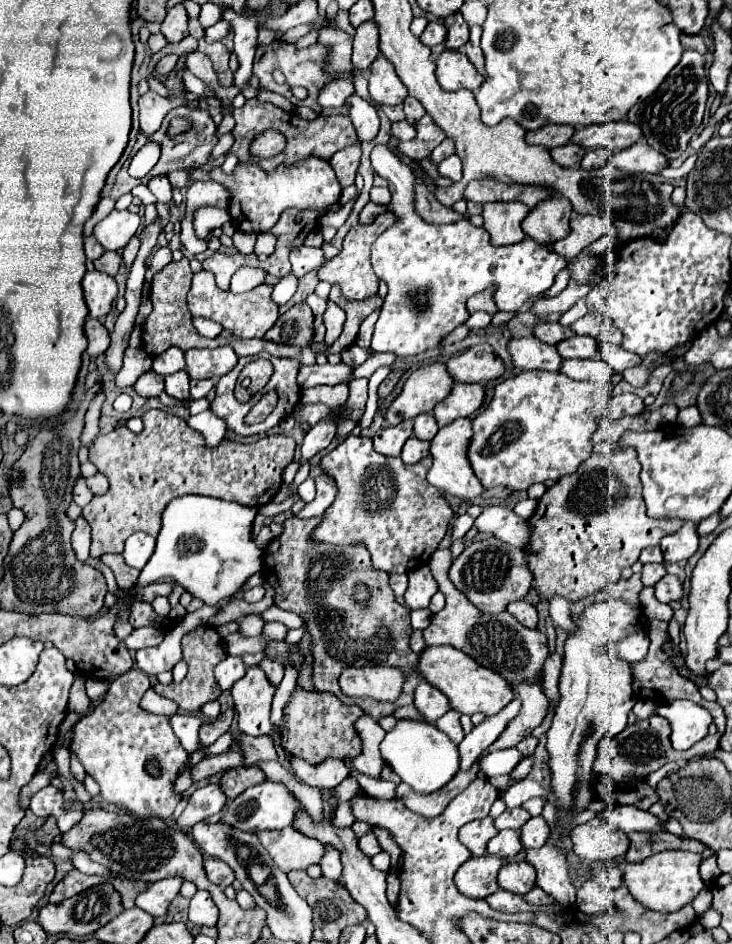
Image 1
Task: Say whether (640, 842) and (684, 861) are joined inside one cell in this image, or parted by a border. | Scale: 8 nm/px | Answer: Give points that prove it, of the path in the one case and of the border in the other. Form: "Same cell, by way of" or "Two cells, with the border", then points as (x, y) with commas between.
Two cells, with the border (625, 863), (640, 863), (647, 859), (647, 857), (655, 855), (655, 853), (670, 850), (690, 851), (702, 856)

